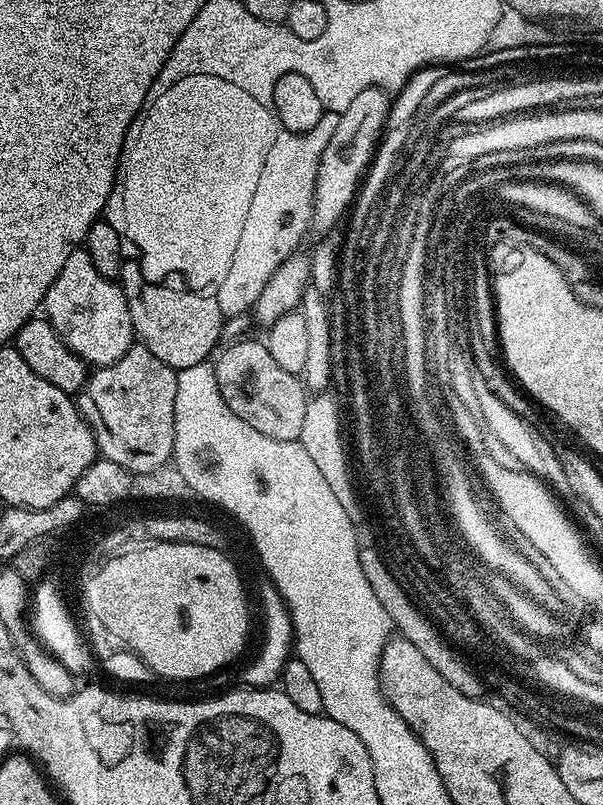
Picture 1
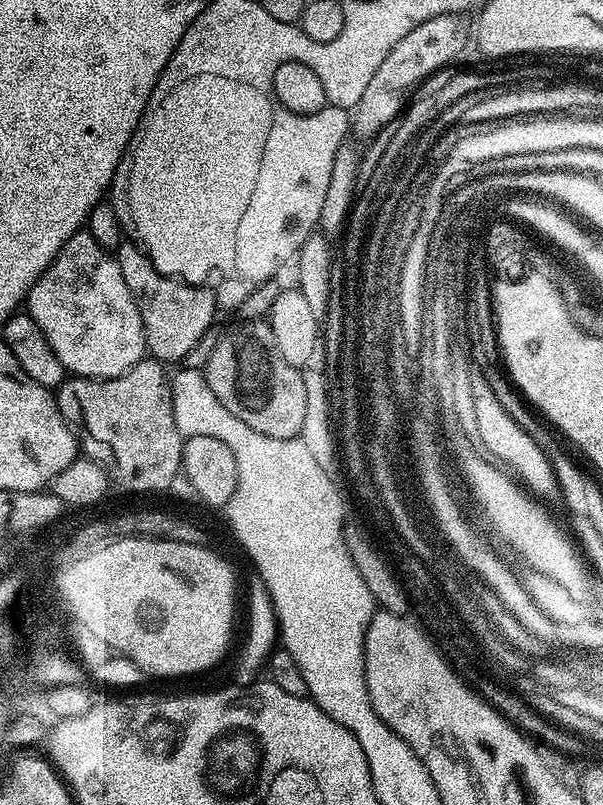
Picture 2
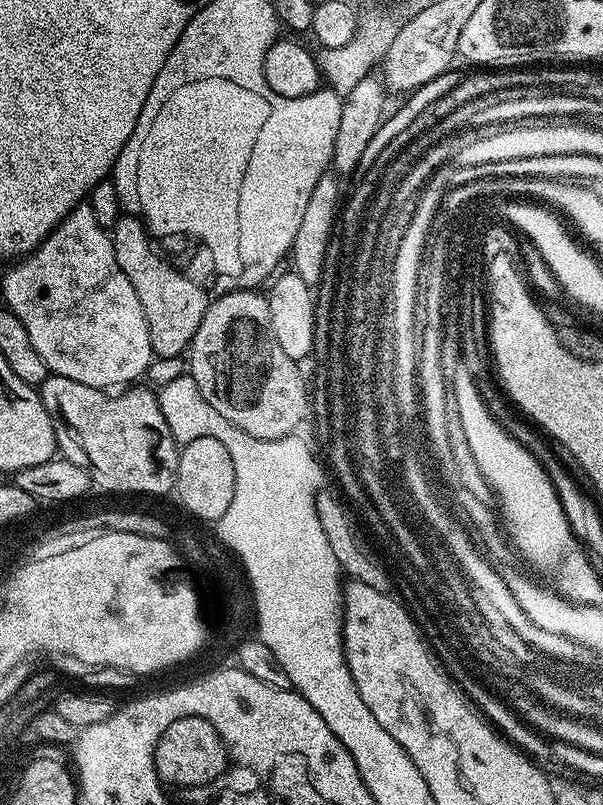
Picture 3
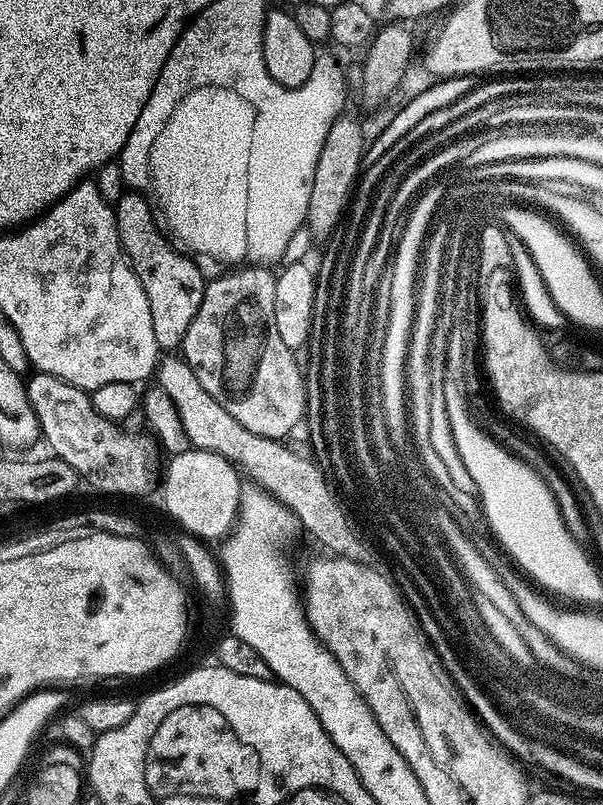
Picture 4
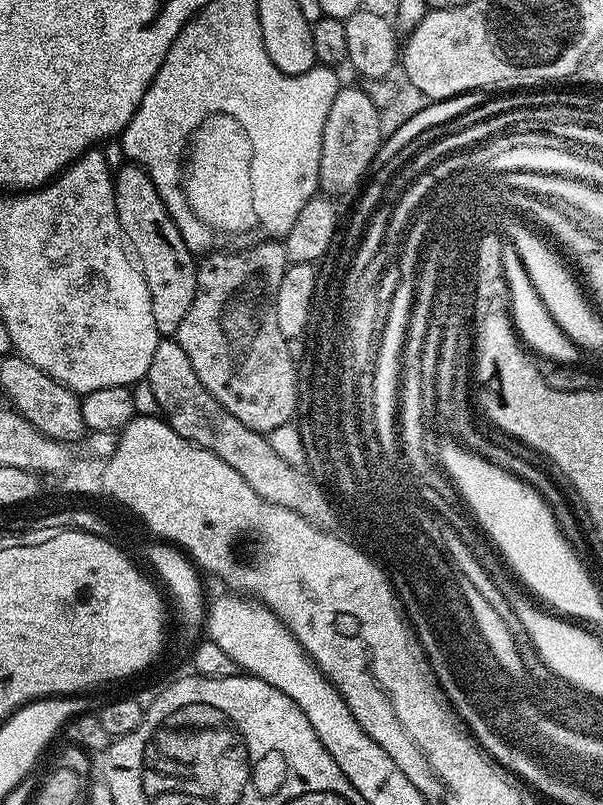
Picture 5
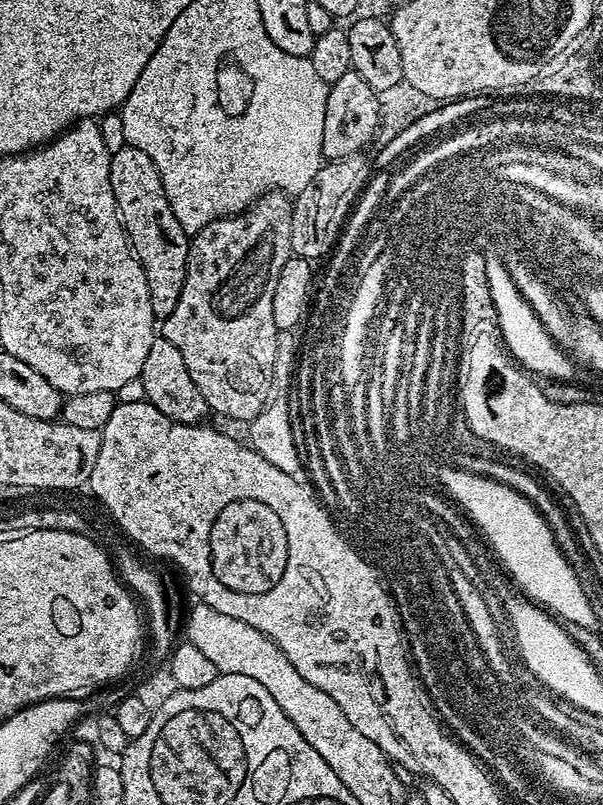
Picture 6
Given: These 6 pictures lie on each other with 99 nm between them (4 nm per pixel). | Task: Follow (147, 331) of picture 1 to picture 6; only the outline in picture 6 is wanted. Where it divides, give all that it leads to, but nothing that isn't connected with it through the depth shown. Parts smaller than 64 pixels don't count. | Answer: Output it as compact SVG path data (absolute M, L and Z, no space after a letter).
M125 143L122 150L112 153L110 186L114 190L120 221L128 231L132 251L140 260L142 270L146 274L152 313L157 318L174 314L174 306L178 306L182 282L186 278L190 236L184 232L175 218L174 210L171 209L164 193L158 168L145 151Z

